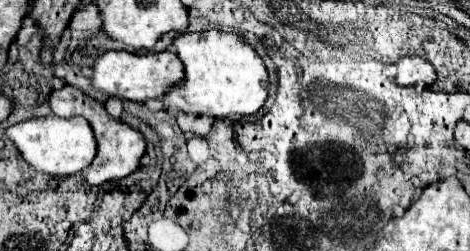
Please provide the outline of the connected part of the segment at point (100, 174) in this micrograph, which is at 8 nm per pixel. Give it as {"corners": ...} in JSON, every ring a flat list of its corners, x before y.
{"corners":[[64,86,62,90,54,90,48,98,48,104,50,104,50,110,52,114,60,116,60,118,74,118,74,116,82,116,88,120,88,124,92,126,94,130,94,136,96,136,96,144,98,144,98,154,94,158,94,162,84,170,84,180,90,184,90,186,100,186,104,182,110,182,110,180,120,180,120,178,126,178,128,174,132,174,138,164,140,164,140,158,144,156,144,150,146,150,146,142,142,138,142,134,126,124,122,124,120,120,112,120,108,116,108,112,104,110,104,106,96,100,92,100,90,96,82,94,78,88,74,86]]}

